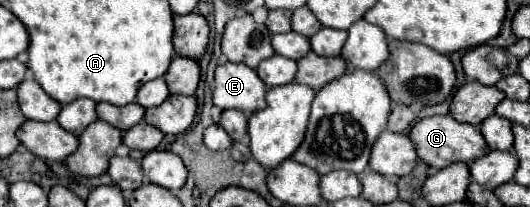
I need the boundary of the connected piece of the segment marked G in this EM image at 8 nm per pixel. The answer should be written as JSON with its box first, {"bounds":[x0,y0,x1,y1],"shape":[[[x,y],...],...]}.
{"bounds":[410,115,490,169],"shape":[[[444,115],[444,117],[426,117],[426,119],[420,119],[412,131],[410,131],[410,139],[416,147],[416,153],[418,153],[418,159],[424,161],[428,167],[434,167],[434,169],[444,169],[448,167],[450,163],[472,163],[474,159],[478,157],[484,157],[490,149],[480,133],[478,127],[474,125],[468,125],[468,123],[458,123],[456,119]]]}

